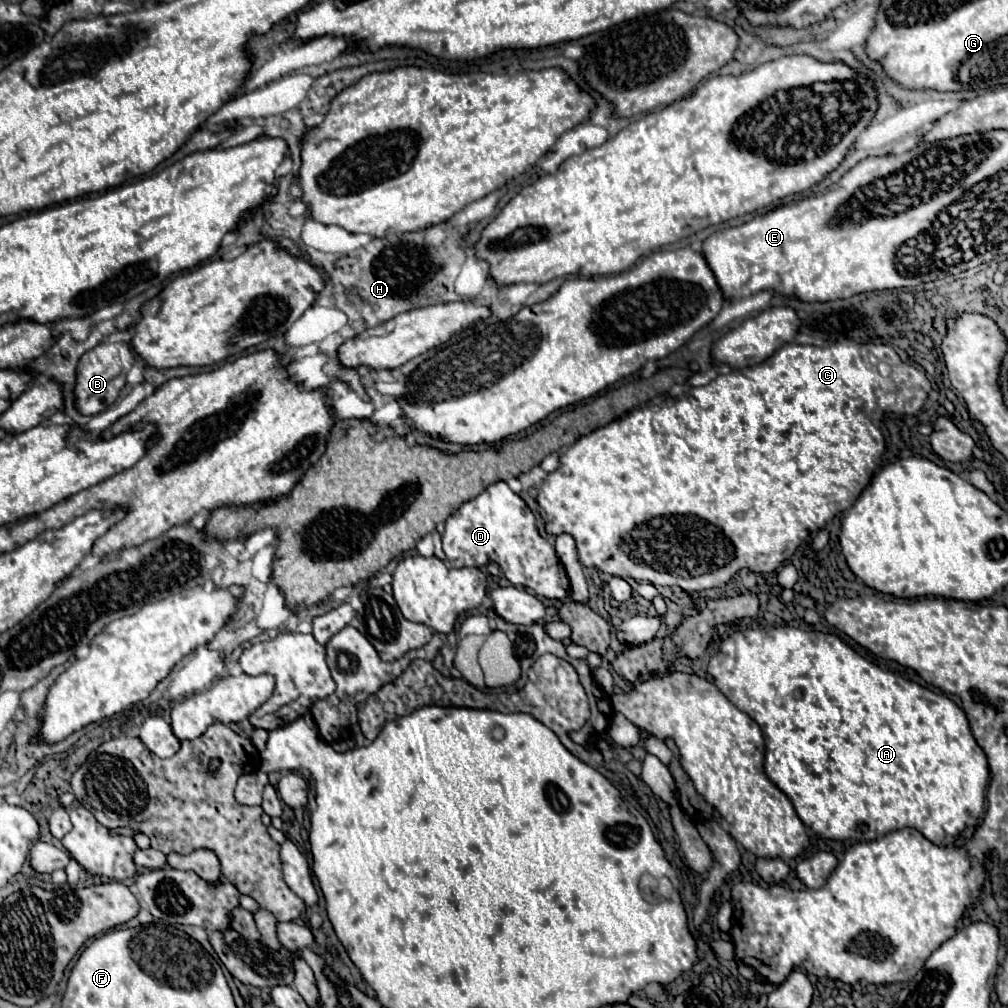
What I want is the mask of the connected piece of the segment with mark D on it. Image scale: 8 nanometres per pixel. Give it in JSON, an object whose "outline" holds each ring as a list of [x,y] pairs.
{"outline":[[[495,482],[473,500],[467,500],[445,522],[443,552],[453,568],[497,564],[513,586],[529,588],[537,596],[565,598],[569,594],[569,578],[561,566],[555,548],[539,534],[535,516],[525,500],[505,482]]]}

